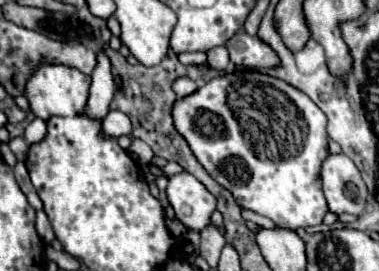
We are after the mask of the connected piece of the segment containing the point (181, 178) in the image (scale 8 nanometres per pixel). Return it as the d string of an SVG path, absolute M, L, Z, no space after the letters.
M172 175L166 193L176 217L190 231L200 233L206 225L210 225L210 217L216 211L216 197L194 175Z

